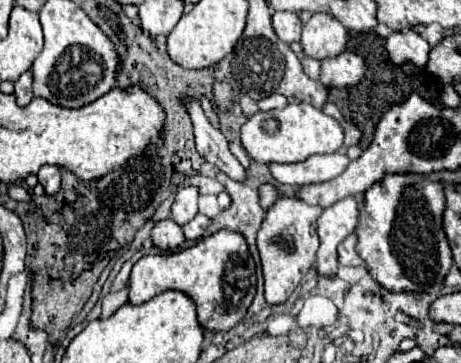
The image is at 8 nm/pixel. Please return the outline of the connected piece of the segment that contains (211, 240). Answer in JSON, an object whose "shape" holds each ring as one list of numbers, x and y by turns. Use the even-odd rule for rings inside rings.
{"shape":[[216,231,200,239,196,245,168,253,146,255,130,273,130,303,144,303,166,289,178,289,190,295,198,309,198,321,210,331,228,331,240,323,256,295,256,265,248,251,244,235,238,231]]}

